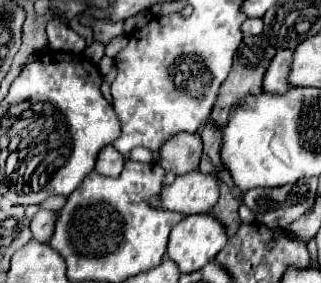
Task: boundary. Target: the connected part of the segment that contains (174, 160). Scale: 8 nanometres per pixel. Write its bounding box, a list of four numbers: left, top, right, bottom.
[161,133,203,175]

